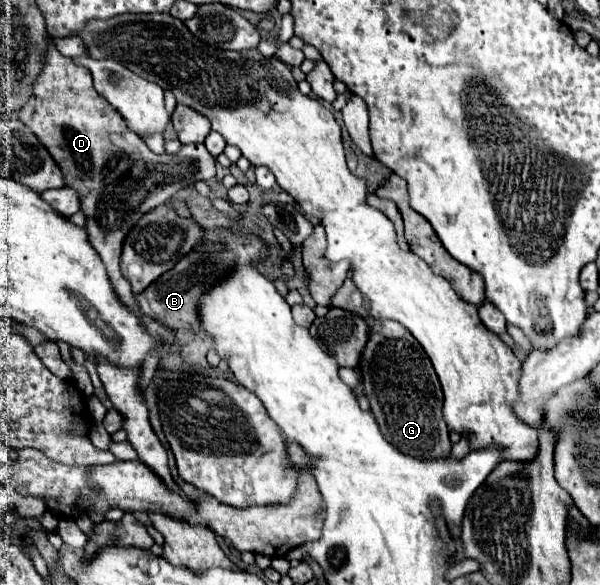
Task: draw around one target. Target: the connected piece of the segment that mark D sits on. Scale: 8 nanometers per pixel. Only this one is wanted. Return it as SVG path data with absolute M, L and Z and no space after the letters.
M47 39L45 65L41 73L37 75L37 79L33 81L33 95L29 97L25 107L19 111L19 119L47 147L55 163L61 167L67 187L81 193L81 211L87 215L89 241L101 255L105 267L109 269L111 283L117 295L121 297L121 301L129 305L131 309L139 309L135 295L131 293L131 285L123 279L119 271L119 255L121 255L121 245L123 245L125 235L141 219L143 213L155 209L157 205L171 201L171 197L183 187L189 187L195 181L209 181L211 177L215 177L215 159L201 143L183 145L177 155L167 155L167 153L155 155L145 145L145 141L127 127L127 121L95 91L89 69L75 65L73 59L69 57L63 57L51 39Z

